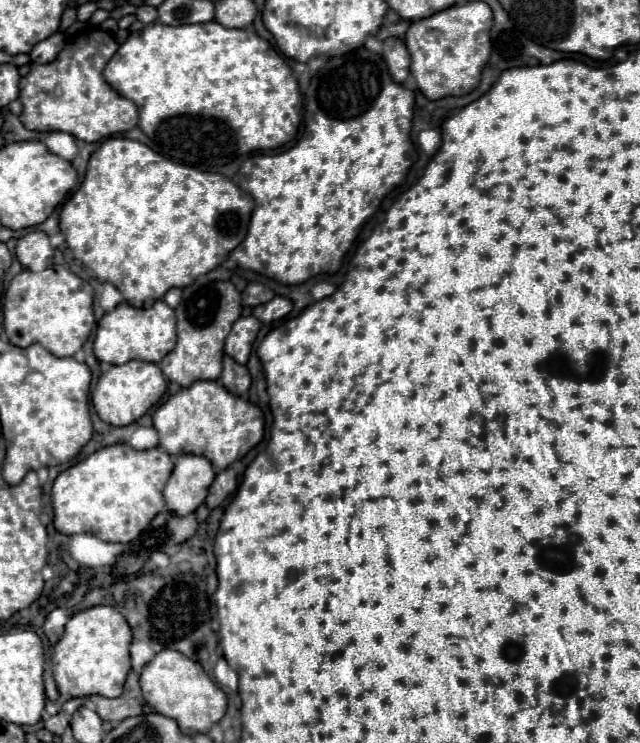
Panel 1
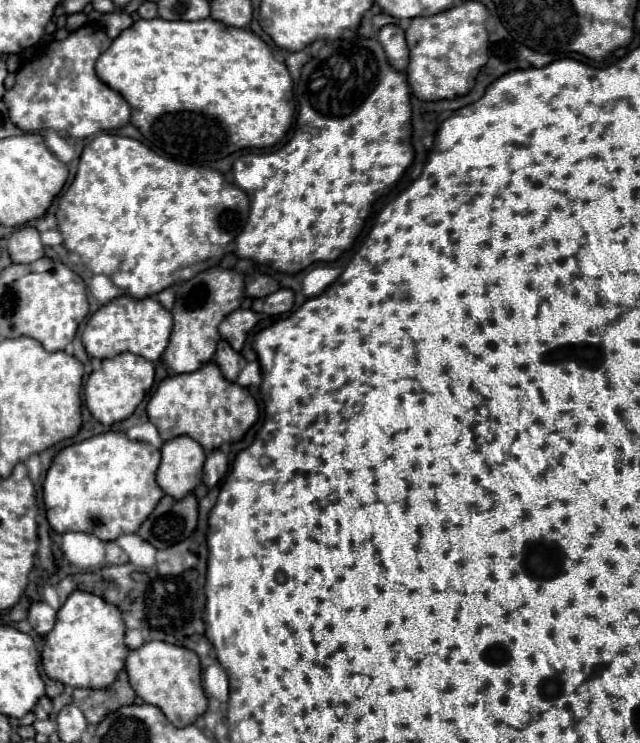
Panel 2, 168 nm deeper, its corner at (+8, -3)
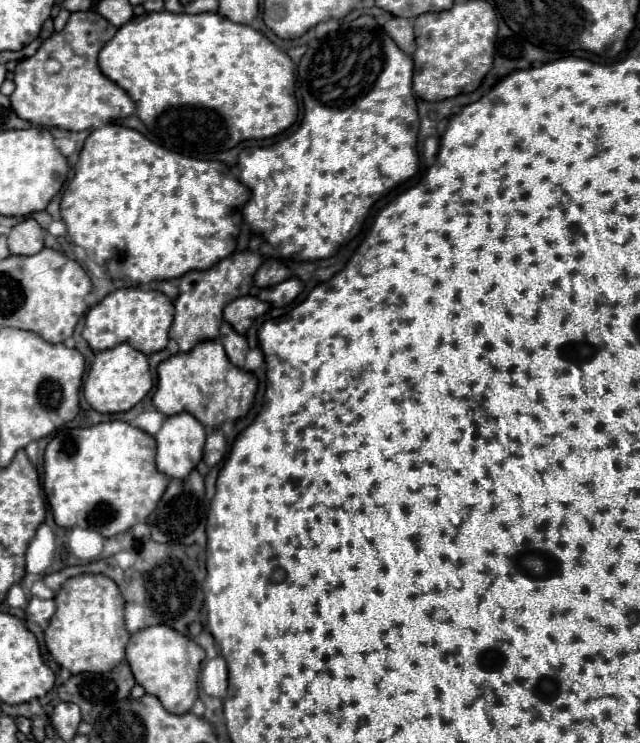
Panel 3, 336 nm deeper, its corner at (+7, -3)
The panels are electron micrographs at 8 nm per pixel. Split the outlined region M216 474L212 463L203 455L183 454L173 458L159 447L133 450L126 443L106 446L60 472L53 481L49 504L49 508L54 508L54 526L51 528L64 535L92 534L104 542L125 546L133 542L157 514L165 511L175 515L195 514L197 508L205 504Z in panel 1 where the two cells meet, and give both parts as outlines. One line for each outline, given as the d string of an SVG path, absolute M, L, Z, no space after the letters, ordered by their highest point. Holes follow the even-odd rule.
M120 443L96 450L86 459L60 472L53 481L49 504L49 508L51 506L54 508L52 530L64 535L92 534L104 542L123 544L123 546L133 542L157 514L165 512L163 490L168 483L169 475L172 475L174 465L174 458L159 447L150 450L133 450L130 445Z
M177 455L174 461L172 475L163 490L165 511L175 515L195 514L205 504L217 471L203 455Z

